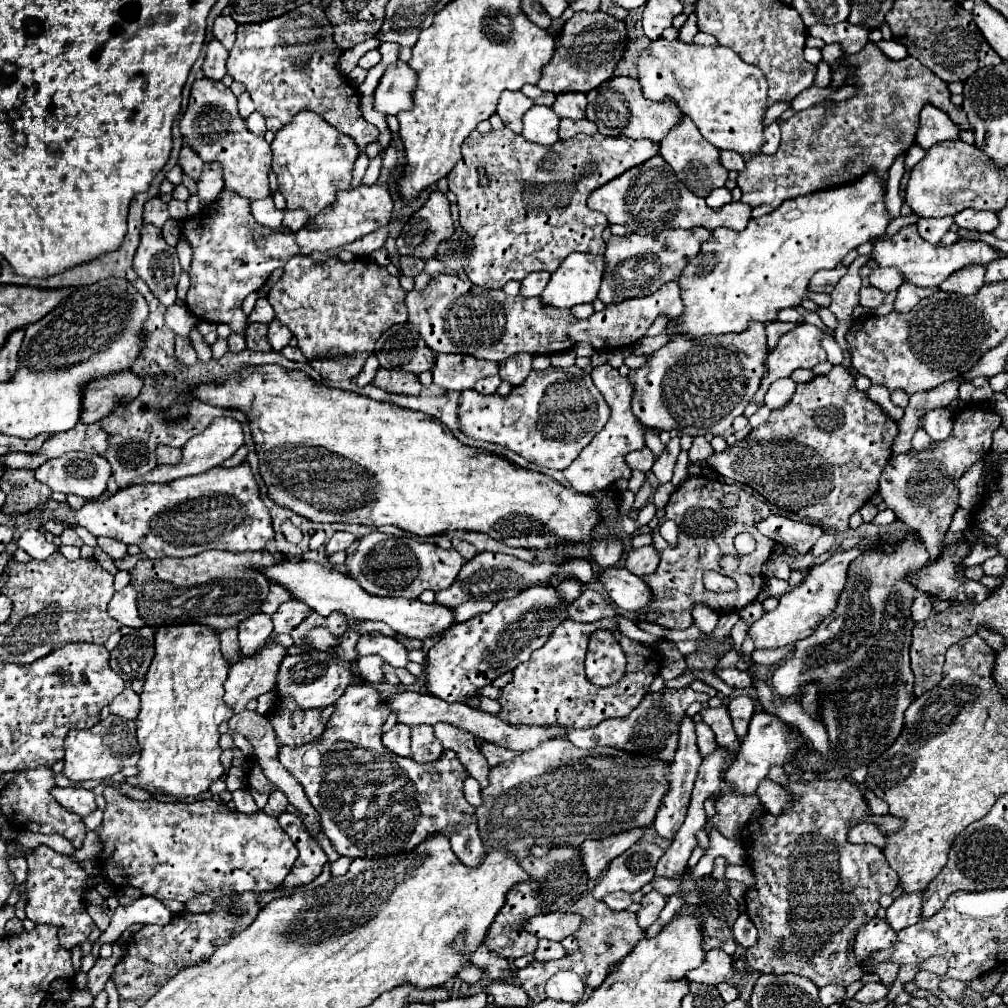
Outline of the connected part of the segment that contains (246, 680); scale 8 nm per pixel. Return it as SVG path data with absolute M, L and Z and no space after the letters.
M270 638L256 654L240 658L240 662L230 668L230 676L224 684L226 704L232 706L234 712L242 712L252 698L274 690L284 656L286 648Z

